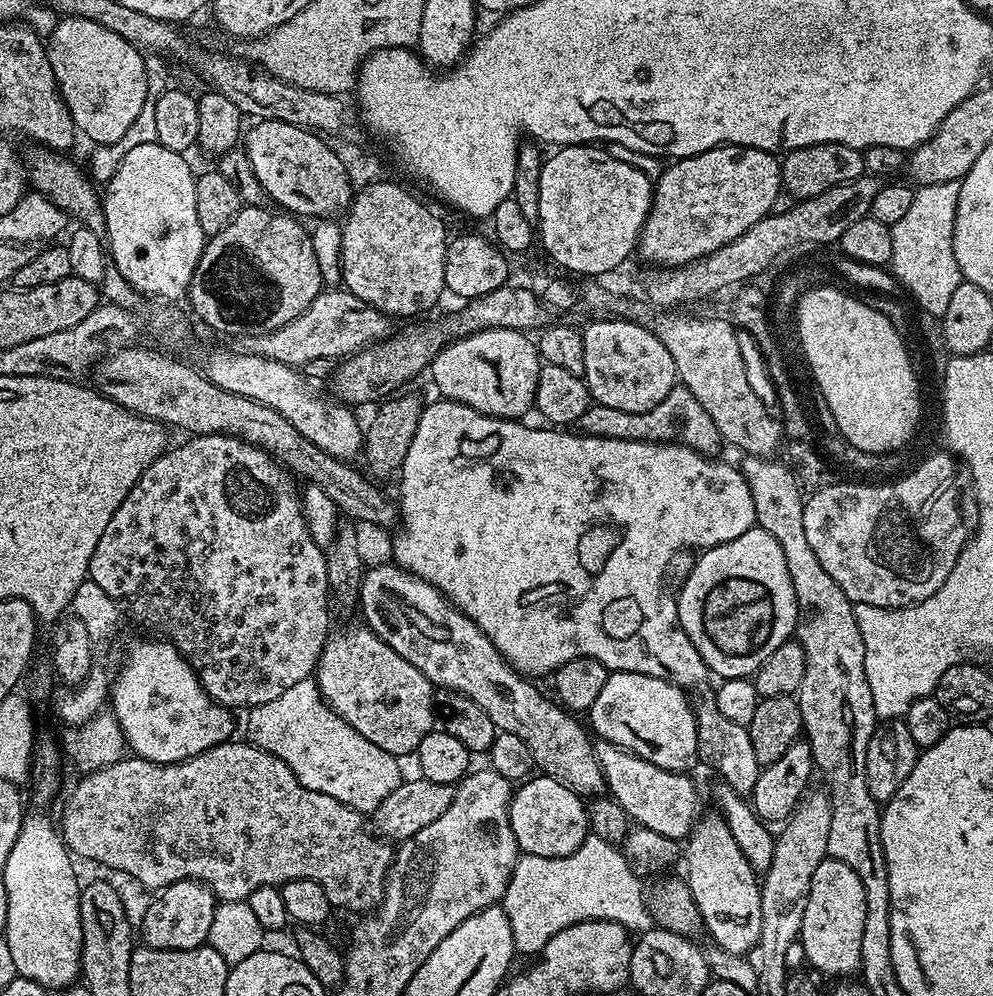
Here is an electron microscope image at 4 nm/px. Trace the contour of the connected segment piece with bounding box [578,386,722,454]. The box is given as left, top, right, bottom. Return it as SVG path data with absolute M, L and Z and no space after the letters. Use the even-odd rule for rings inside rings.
M677 386L654 406L654 410L646 410L638 414L630 414L622 410L610 410L606 406L593 403L582 414L578 428L585 436L601 436L602 438L618 438L619 440L633 440L634 442L650 442L651 444L681 444L692 448L695 452L705 454L715 453L716 447L721 447L722 441L718 426L706 410L698 403L698 398L690 394L683 386Z

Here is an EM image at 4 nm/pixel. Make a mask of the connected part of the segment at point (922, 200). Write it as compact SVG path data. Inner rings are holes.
M960 181L938 182L917 187L914 202L899 222L891 224L892 263L896 280L917 300L923 311L942 318L954 290L962 283L958 258L954 258L954 218L958 210Z

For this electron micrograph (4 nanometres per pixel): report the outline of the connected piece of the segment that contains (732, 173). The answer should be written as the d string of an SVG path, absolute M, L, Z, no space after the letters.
M722 144L719 148L711 148L697 156L686 156L677 159L675 162L661 171L660 177L654 181L652 189L652 212L648 216L648 220L644 223L644 229L640 232L640 243L638 245L638 256L648 263L648 266L657 268L677 268L683 264L694 262L698 258L702 258L706 254L710 254L714 250L718 250L722 246L726 246L730 242L734 242L734 238L738 238L742 234L746 234L746 230L750 230L750 226L754 226L754 222L758 222L761 218L769 215L774 206L774 200L782 191L780 182L780 160L773 153L763 152L757 148L747 148L741 144Z

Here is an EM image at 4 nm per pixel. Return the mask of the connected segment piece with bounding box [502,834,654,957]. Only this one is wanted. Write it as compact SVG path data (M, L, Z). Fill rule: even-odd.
M588 835L574 850L574 854L562 858L542 858L541 856L521 855L517 859L510 886L506 886L506 894L502 907L506 918L510 918L510 934L514 934L514 946L522 957L535 957L562 930L574 926L578 922L591 920L609 920L618 922L629 933L639 934L653 927L654 921L648 910L646 888L643 888L641 877L632 872L624 853L611 840L604 840L600 836Z

